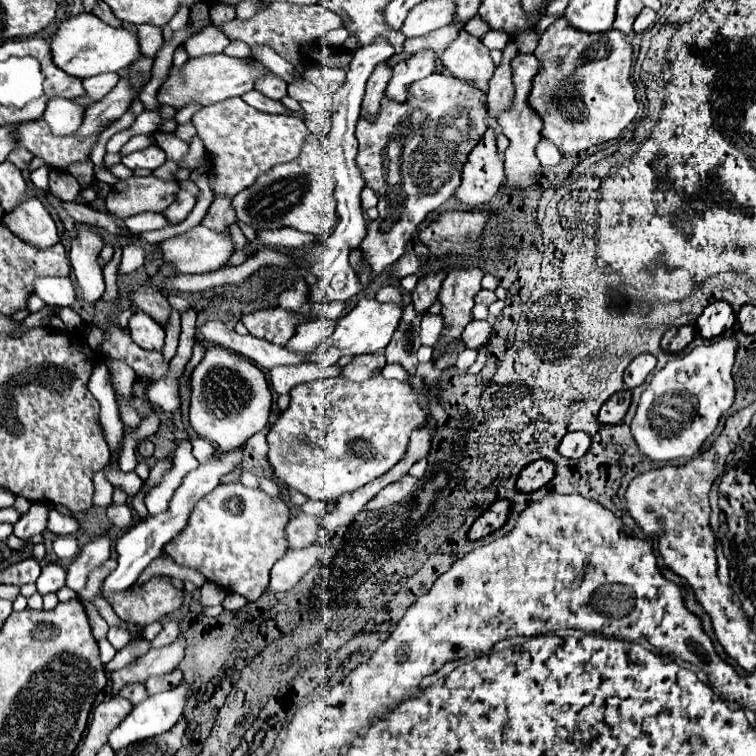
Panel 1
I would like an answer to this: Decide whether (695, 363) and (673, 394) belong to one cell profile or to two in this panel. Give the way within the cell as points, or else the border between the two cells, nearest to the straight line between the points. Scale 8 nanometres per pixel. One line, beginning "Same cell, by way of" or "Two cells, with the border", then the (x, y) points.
Same cell, by way of (673, 365)

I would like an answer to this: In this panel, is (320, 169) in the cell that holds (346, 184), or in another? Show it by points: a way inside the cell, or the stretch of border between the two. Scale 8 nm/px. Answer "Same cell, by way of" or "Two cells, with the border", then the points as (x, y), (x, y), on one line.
Two cells, with the border (325, 239), (335, 229), (338, 222), (336, 200), (334, 197), (336, 184), (334, 183), (333, 165), (329, 154), (330, 136)

